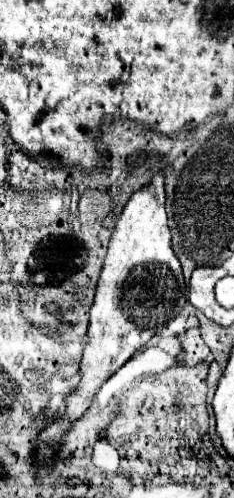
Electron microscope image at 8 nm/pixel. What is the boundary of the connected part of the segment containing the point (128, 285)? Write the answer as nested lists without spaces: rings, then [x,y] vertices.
[[[156,171],[152,175],[150,183],[142,185],[138,191],[134,191],[130,195],[128,203],[122,209],[122,215],[116,221],[116,227],[114,227],[114,233],[110,239],[110,247],[108,247],[108,255],[104,259],[100,279],[96,285],[96,297],[94,297],[92,309],[90,309],[86,347],[84,347],[84,353],[80,359],[80,371],[78,371],[80,383],[64,401],[64,409],[60,409],[52,417],[52,423],[40,431],[40,435],[36,439],[36,447],[32,449],[32,463],[36,469],[40,469],[40,467],[52,469],[54,467],[58,453],[60,453],[60,447],[66,441],[66,435],[68,435],[72,423],[78,421],[86,413],[86,409],[92,405],[92,399],[98,393],[98,389],[104,385],[104,381],[110,379],[154,335],[158,335],[168,325],[168,321],[172,321],[176,315],[180,315],[180,311],[186,305],[186,283],[184,283],[180,261],[176,259],[176,255],[172,251],[170,227],[168,227],[168,215],[166,215],[164,203],[166,203],[164,171]]]

